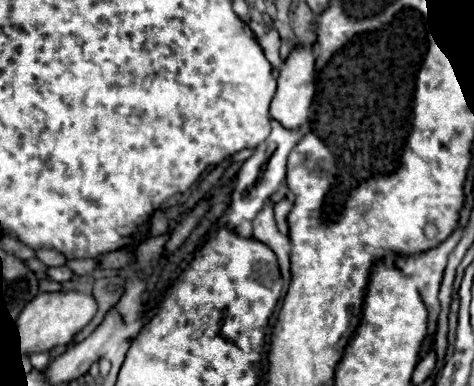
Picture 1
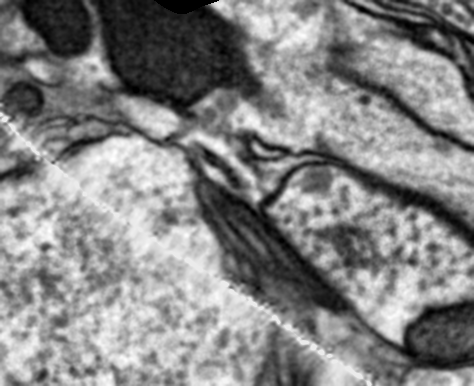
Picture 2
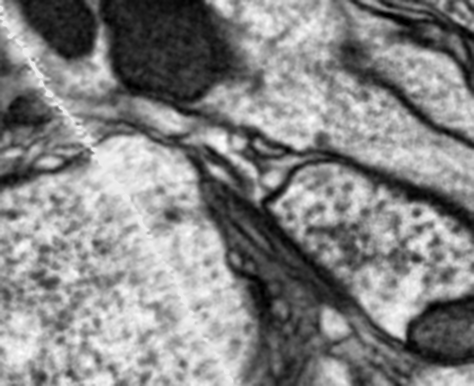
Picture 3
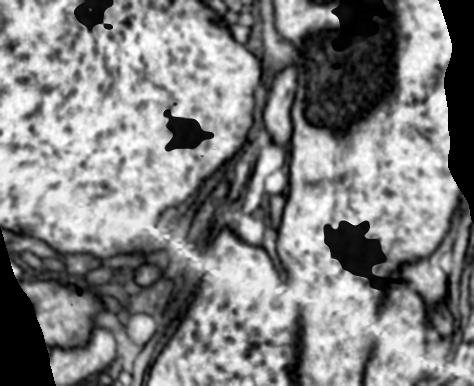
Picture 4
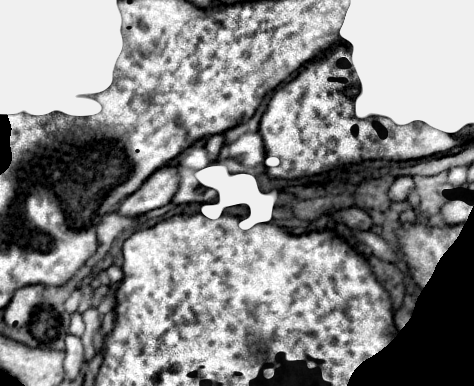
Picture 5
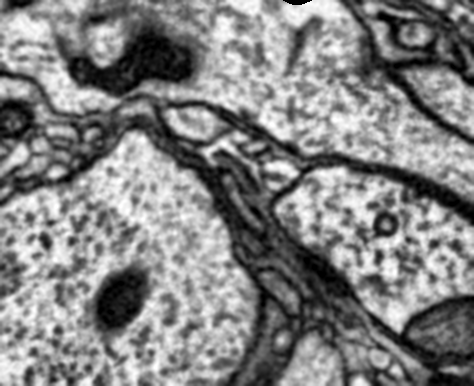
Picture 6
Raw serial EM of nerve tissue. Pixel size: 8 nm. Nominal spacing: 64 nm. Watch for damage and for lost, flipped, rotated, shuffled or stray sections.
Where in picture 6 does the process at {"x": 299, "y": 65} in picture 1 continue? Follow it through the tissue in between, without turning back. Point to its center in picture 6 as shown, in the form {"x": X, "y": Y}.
{"x": 201, "y": 124}

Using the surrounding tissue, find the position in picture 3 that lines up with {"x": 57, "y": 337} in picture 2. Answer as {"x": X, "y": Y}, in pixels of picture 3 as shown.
{"x": 56, "y": 340}

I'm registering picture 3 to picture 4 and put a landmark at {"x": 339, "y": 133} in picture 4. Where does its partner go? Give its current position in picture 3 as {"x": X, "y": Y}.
{"x": 217, "y": 65}

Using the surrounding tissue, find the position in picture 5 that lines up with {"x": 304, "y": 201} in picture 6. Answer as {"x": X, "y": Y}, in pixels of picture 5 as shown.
{"x": 284, "y": 143}

